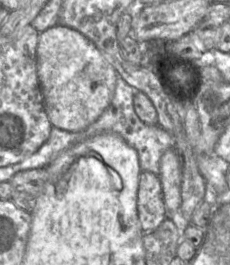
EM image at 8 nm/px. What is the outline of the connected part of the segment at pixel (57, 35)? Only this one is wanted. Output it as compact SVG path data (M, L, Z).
M58 24L40 33L36 58L43 104L52 127L82 131L109 106L117 73L94 43L80 32Z

